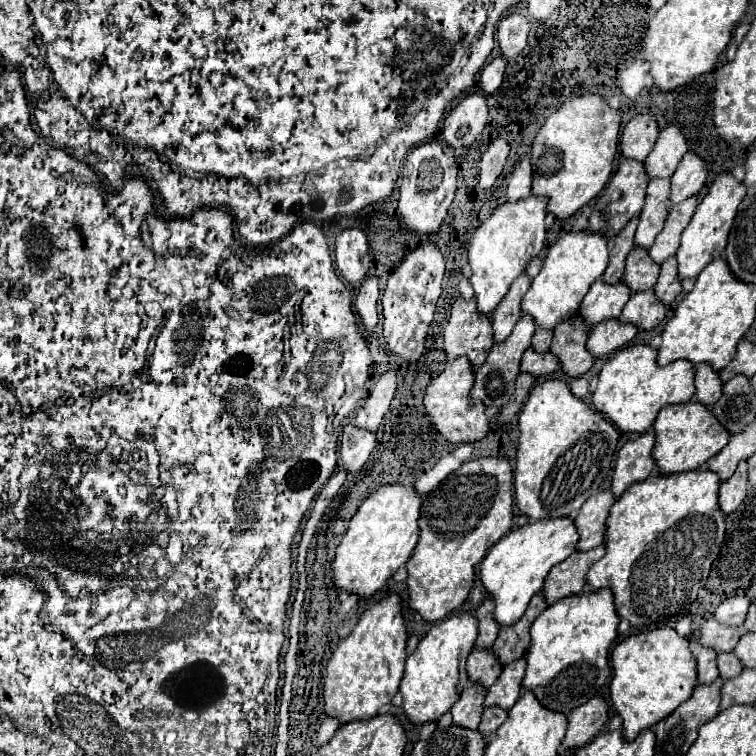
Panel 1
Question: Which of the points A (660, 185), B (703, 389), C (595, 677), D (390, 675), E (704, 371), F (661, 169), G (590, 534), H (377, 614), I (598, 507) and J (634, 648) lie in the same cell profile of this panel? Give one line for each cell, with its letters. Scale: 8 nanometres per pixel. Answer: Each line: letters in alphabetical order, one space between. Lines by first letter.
A
B E
C
D H
F
G I
J

